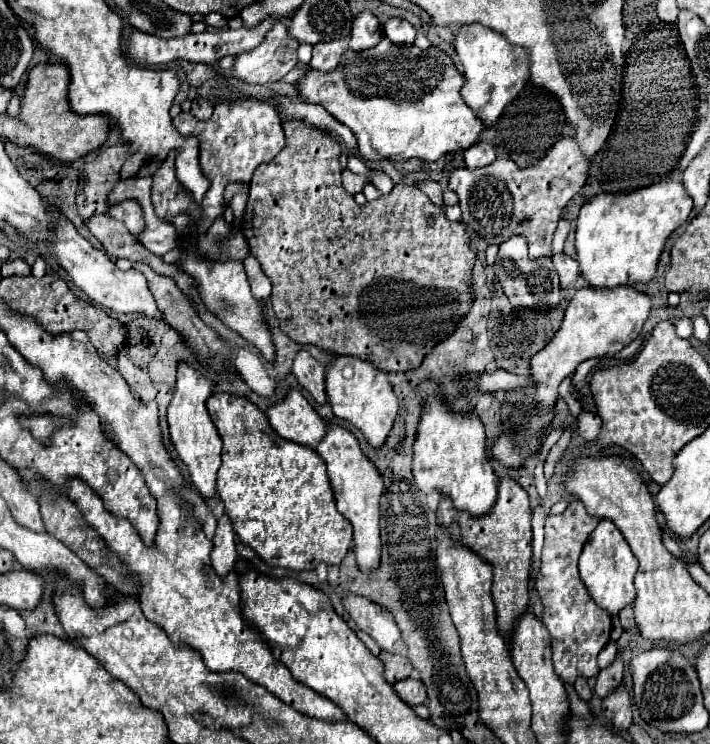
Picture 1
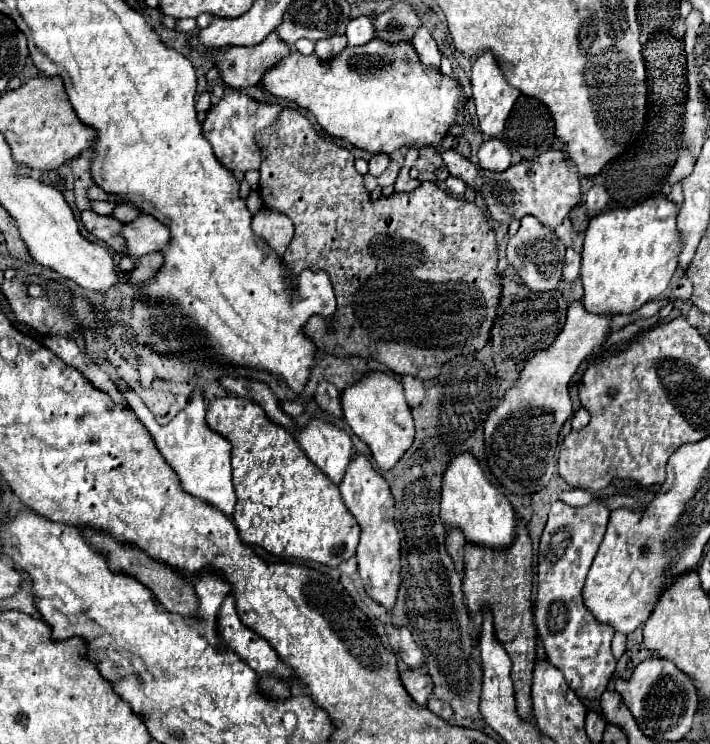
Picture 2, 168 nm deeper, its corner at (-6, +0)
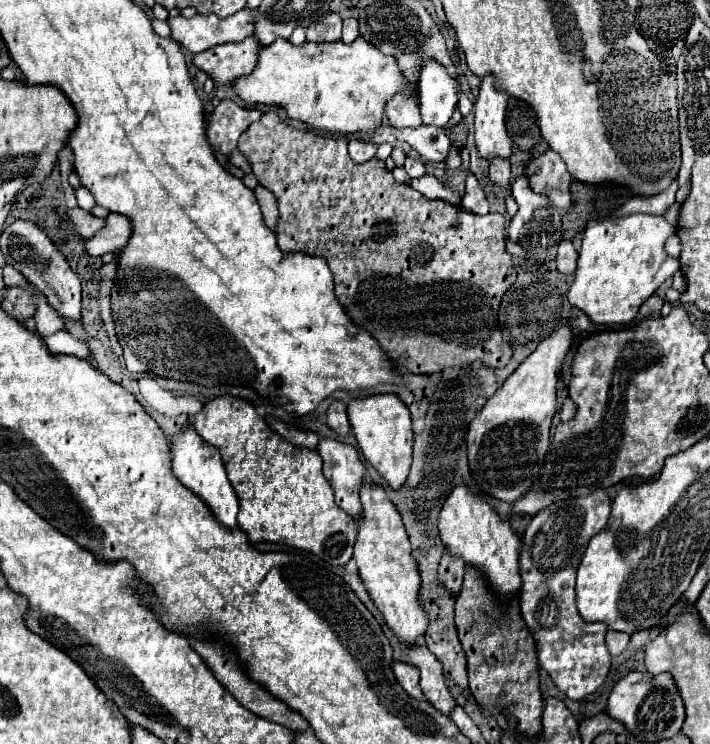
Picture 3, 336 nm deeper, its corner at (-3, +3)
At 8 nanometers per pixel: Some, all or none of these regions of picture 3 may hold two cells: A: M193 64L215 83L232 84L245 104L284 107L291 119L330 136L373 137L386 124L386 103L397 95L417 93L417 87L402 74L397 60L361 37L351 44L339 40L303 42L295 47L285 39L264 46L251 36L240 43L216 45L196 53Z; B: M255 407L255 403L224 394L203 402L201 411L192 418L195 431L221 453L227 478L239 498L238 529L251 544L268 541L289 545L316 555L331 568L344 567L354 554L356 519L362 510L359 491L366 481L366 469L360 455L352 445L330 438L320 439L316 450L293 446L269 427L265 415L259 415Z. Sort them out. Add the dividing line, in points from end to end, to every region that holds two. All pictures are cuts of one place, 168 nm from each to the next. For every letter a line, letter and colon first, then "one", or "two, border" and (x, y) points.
A: two, border (264, 46), (259, 51), (257, 62), (252, 70), (248, 74), (236, 78), (232, 83)
B: two, border (316, 450), (322, 460), (322, 475), (330, 484), (334, 501), (355, 520)

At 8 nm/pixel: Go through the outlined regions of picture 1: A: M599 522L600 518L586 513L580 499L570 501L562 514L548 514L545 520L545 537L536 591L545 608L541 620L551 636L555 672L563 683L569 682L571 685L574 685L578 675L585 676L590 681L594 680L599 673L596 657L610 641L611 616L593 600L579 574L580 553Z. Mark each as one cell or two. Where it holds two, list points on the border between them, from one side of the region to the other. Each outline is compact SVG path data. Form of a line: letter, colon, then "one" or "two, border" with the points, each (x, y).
A: one

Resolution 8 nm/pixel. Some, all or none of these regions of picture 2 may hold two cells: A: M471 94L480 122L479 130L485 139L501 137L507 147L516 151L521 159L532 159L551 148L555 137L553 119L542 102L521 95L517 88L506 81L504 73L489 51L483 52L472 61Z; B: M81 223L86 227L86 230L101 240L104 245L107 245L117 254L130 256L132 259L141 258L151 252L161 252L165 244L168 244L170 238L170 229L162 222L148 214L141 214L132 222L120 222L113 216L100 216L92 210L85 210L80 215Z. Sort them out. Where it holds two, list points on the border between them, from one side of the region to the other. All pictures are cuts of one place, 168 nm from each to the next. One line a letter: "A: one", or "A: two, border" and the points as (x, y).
A: two, border (521, 95), (515, 100), (508, 114), (501, 136)
B: two, border (123, 223), (120, 226), (120, 237), (123, 241), (120, 254)

